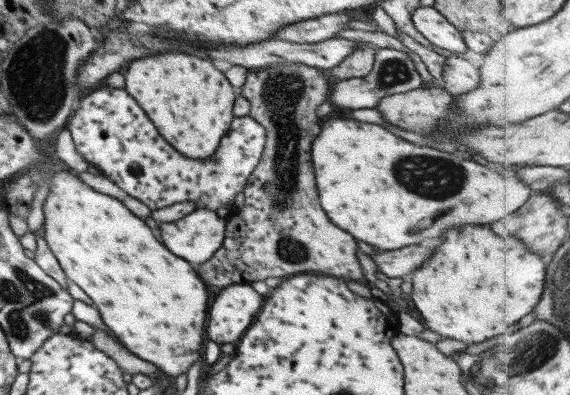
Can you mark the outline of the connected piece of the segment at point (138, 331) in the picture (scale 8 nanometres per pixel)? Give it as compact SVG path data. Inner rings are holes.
M66 168L56 171L47 182L49 192L42 204L43 240L57 259L69 281L74 282L91 300L101 322L129 353L151 362L169 376L185 373L191 362L201 358L197 352L203 342L207 290L189 264L173 256L151 230L119 200L99 193L83 183Z

